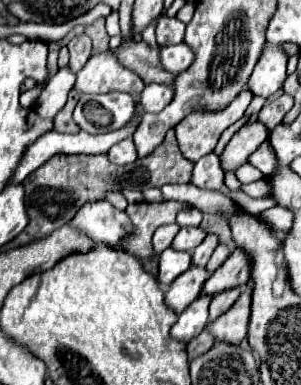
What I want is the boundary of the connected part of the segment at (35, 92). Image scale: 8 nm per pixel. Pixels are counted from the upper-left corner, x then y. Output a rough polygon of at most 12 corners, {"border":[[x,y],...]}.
{"border":[[42,87],[20,93],[22,107],[36,105]]}

